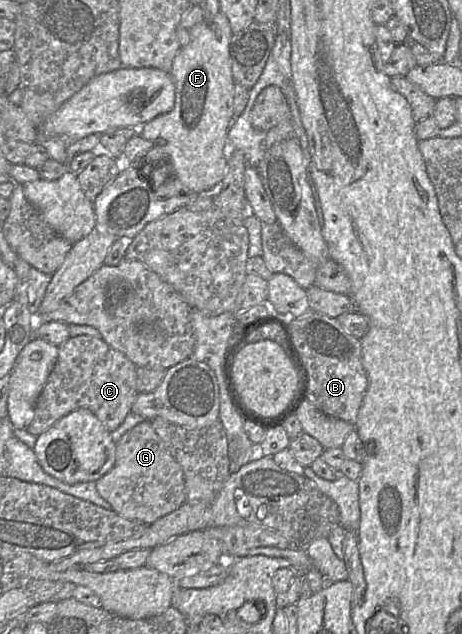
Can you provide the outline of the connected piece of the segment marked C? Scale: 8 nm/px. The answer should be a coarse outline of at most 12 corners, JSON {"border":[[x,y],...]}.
{"border":[[70,337],[27,431],[89,409],[108,431],[139,394],[131,360],[102,338]]}

